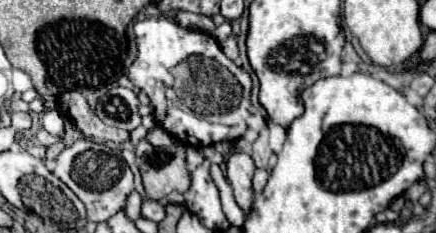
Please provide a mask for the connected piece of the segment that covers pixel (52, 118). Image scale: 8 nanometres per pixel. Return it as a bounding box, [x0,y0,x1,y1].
[42,110,64,136]

